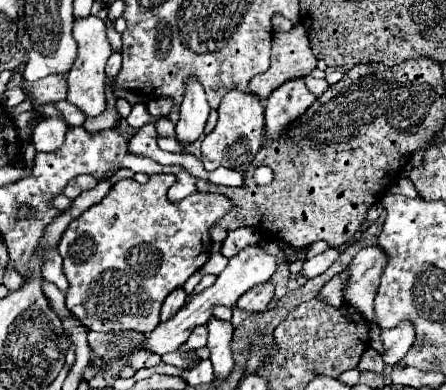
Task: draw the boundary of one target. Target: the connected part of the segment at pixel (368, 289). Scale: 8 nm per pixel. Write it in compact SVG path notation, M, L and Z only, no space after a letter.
M368 246L360 250L354 260L346 266L348 282L344 284L343 300L358 310L366 319L374 320L374 294L378 286L378 278L386 264L386 256L376 246Z

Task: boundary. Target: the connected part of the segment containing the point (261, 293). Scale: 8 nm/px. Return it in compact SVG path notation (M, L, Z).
M264 282L264 284L258 284L258 286L250 288L248 292L244 292L238 298L236 308L244 310L244 312L262 312L262 310L266 310L266 306L272 300L272 296L274 296L272 284Z

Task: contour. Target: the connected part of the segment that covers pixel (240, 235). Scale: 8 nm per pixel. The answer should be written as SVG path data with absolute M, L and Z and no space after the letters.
M240 228L228 234L228 238L222 242L222 254L226 258L236 256L240 250L244 250L246 246L254 246L260 242L260 234L256 234L250 228Z

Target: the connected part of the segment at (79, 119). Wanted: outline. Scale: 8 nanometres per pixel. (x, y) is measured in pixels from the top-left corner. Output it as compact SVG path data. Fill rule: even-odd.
M62 100L56 108L64 116L64 120L68 122L68 126L82 126L84 120L86 120L86 116L76 106L70 106L66 100Z

